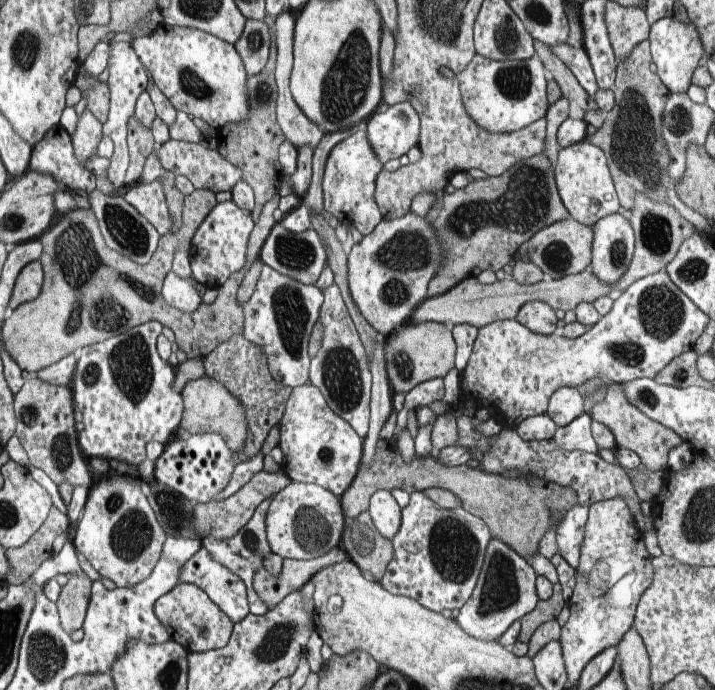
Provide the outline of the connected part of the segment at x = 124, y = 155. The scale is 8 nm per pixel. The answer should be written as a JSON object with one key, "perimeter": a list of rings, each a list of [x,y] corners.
{"perimeter":[[[130,42],[110,43],[110,60],[108,60],[108,72],[110,74],[107,80],[107,84],[110,86],[110,118],[103,124],[103,136],[108,136],[108,138],[113,140],[115,149],[109,156],[110,166],[108,166],[104,174],[110,180],[110,184],[112,184],[114,189],[122,187],[125,183],[126,173],[130,166],[128,145],[129,121],[135,114],[138,97],[148,86],[146,70],[144,70],[143,62],[136,56],[136,53]]]}

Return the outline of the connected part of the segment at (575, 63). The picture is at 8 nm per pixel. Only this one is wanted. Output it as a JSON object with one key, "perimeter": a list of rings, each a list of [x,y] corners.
{"perimeter":[[[560,44],[560,46],[551,46],[550,50],[568,66],[580,86],[593,96],[598,89],[597,80],[585,49],[582,46]]]}

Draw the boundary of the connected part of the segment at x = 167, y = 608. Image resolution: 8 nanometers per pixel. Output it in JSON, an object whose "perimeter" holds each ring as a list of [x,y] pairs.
{"perimeter":[[[180,583],[169,593],[154,602],[154,616],[166,627],[174,642],[181,643],[188,652],[206,652],[219,649],[228,644],[232,634],[232,619],[206,594],[205,590],[192,583]]]}

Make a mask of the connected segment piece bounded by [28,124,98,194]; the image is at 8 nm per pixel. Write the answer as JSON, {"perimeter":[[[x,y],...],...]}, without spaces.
{"perimeter":[[[58,124],[31,149],[28,168],[32,172],[50,174],[63,191],[85,190],[88,194],[97,189],[97,173],[91,172],[74,156],[71,135]]]}

